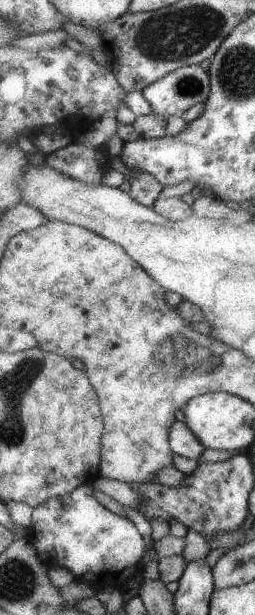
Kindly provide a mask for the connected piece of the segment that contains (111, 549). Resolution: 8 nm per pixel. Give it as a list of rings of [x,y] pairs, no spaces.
[[[82,484],[72,493],[58,496],[44,505],[34,508],[31,542],[37,547],[43,560],[51,566],[63,567],[74,572],[77,581],[86,582],[91,588],[100,591],[108,586],[124,590],[126,583],[142,571],[142,559],[146,555],[146,539],[140,529],[126,516],[109,511],[94,497],[94,487]]]

